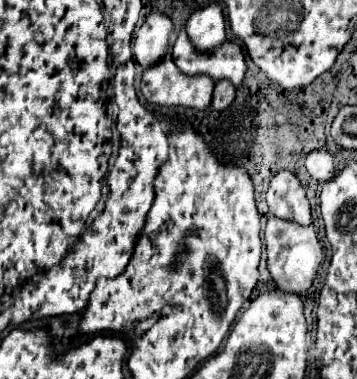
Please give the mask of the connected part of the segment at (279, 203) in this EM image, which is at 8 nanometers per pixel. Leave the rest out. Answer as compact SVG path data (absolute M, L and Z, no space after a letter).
M280 170L270 180L266 202L268 202L268 214L274 218L296 222L300 226L312 224L306 192L298 182L298 178L288 170Z

